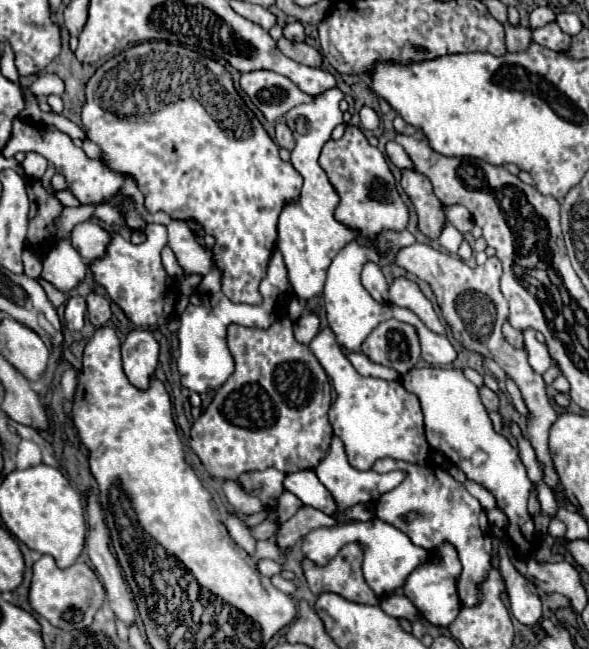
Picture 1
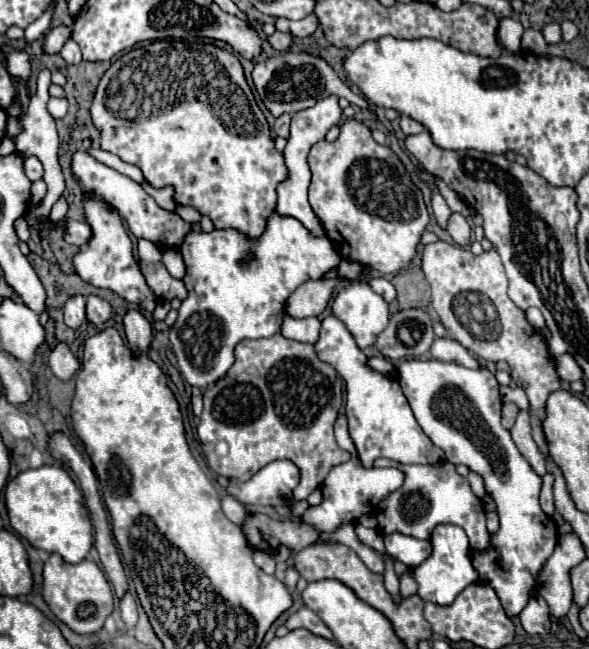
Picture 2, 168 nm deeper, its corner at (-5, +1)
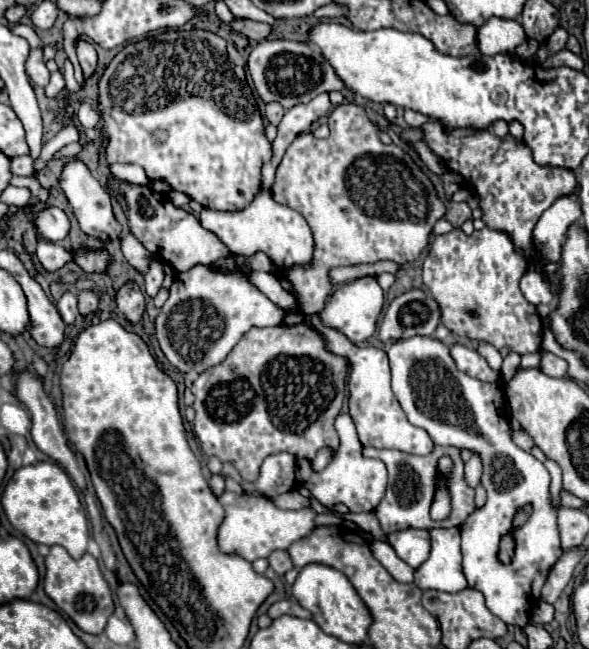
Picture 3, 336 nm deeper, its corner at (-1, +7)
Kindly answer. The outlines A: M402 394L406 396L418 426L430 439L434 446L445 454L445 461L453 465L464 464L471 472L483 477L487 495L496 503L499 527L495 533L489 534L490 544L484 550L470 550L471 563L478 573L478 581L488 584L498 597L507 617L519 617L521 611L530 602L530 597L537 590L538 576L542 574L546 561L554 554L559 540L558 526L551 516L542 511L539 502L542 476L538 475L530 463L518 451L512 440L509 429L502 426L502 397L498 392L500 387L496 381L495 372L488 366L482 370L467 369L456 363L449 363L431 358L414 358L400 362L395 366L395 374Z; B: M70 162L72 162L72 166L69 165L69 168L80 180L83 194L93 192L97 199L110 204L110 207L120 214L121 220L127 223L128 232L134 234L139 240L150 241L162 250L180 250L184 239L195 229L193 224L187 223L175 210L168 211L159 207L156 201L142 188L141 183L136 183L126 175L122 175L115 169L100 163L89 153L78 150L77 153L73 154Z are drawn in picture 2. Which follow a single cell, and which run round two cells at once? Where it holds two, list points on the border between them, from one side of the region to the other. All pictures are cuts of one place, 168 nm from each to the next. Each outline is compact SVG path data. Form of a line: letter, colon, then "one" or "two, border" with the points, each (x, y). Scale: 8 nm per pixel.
A: one
B: one

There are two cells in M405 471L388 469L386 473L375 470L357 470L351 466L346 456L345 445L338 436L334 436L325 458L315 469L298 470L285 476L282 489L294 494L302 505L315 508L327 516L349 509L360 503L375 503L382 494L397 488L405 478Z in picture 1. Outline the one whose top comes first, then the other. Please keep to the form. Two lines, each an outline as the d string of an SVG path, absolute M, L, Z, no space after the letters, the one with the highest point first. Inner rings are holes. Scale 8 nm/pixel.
M334 436L330 442L330 447L325 458L315 467L314 472L317 478L323 483L323 486L331 492L335 503L337 503L337 513L350 506L360 503L375 503L382 494L386 494L397 488L405 478L405 471L388 469L386 473L375 472L375 470L357 470L351 466L346 456L345 445L338 436Z
M314 469L298 470L285 476L282 489L294 494L302 505L315 508L327 516L337 513L337 503L333 495L317 478Z

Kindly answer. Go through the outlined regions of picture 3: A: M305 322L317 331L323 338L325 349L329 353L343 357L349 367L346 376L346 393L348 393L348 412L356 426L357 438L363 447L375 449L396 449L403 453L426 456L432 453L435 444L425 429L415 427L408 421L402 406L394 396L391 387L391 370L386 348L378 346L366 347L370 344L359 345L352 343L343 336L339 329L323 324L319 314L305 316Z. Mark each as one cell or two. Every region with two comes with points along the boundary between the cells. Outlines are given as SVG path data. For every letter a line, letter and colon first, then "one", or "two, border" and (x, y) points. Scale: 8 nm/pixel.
A: one

